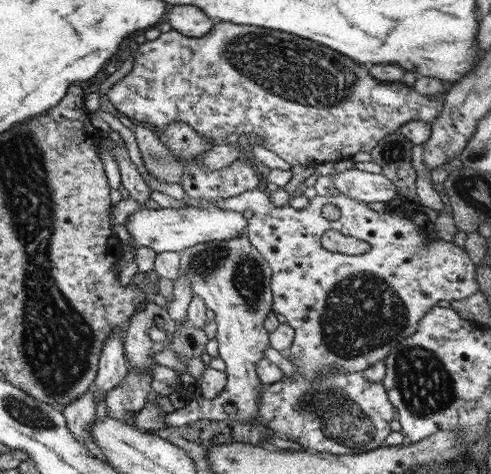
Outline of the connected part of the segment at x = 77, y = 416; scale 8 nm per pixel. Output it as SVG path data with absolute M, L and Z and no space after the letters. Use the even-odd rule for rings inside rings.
M89 390L85 395L79 396L77 400L73 400L70 404L67 404L63 415L71 433L80 442L83 442L94 456L102 457L90 433L90 427L96 421L96 411L94 393Z

